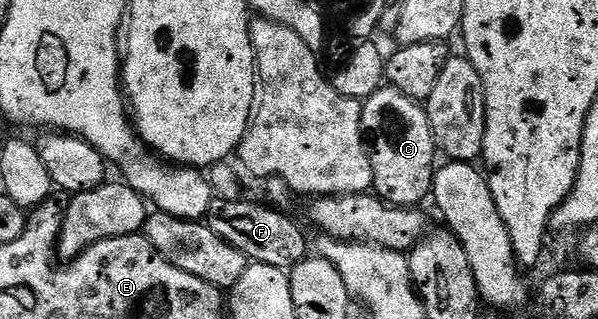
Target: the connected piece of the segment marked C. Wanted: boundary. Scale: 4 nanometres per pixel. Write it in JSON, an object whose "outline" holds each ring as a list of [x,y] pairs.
{"outline":[[[383,85],[362,103],[362,137],[372,165],[373,194],[391,207],[417,208],[427,202],[434,185],[436,148],[425,106]]]}

